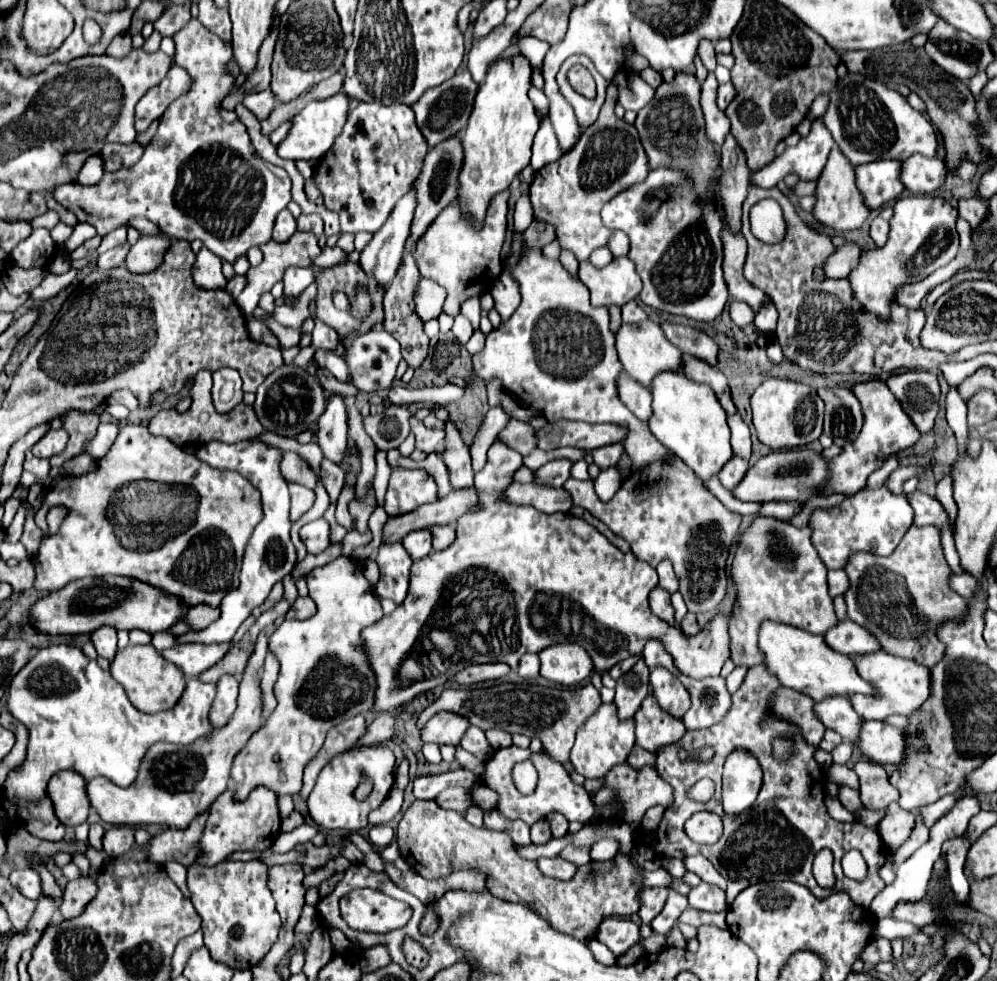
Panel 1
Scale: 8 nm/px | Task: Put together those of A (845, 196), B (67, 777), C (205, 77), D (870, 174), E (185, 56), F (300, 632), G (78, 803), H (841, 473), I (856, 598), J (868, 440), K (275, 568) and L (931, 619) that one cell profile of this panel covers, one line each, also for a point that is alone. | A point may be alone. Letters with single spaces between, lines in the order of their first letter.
A
B G
C E
D
F
H J
I L
K

